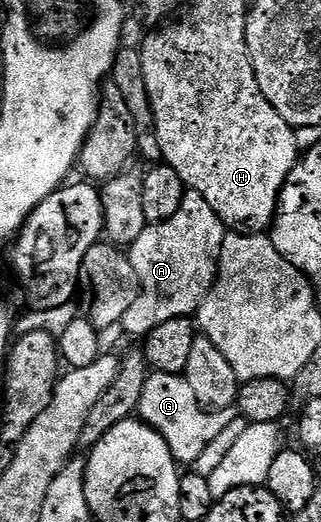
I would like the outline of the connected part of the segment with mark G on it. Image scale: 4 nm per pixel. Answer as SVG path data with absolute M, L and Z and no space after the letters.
M150 372L147 387L143 387L143 399L139 410L140 420L163 435L171 455L182 466L192 466L203 455L207 445L239 415L236 408L207 410L195 397L195 390L184 376L175 373Z

